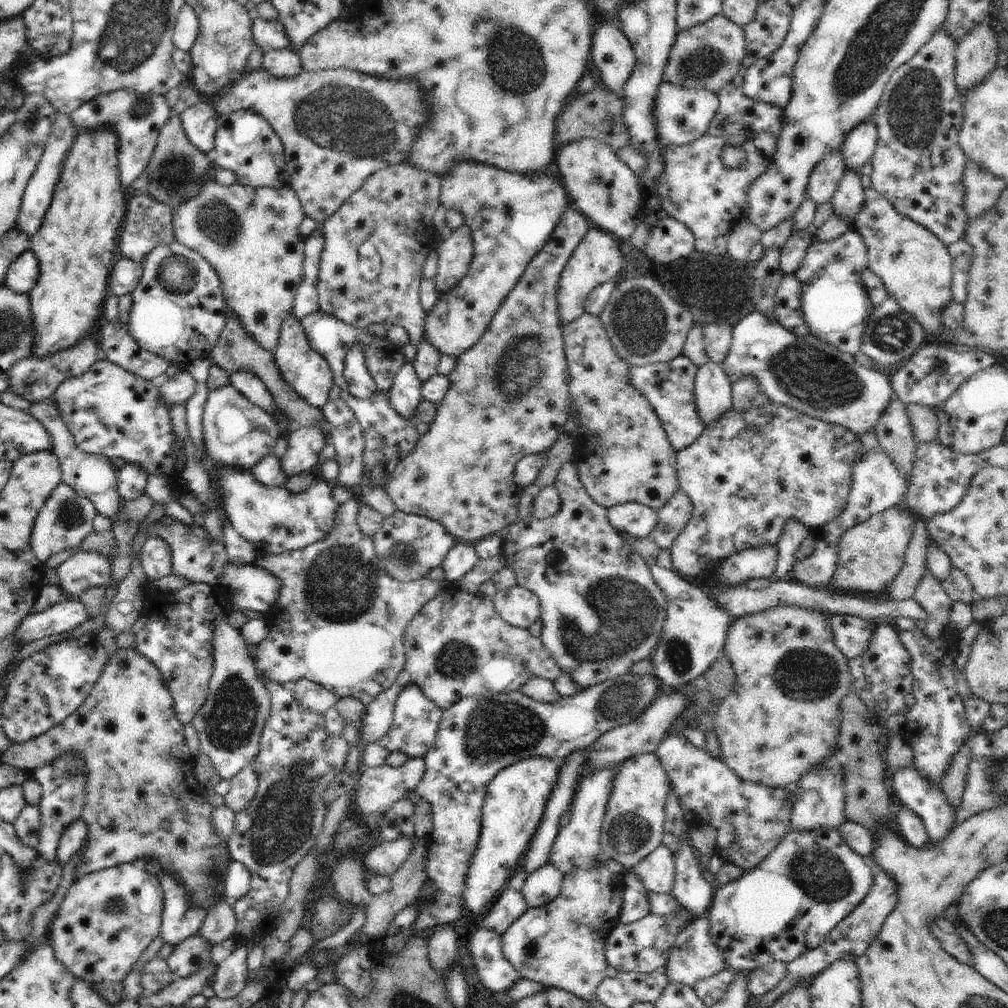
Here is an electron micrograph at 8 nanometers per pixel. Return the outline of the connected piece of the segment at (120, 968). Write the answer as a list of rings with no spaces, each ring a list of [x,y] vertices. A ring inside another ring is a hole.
[[[124,863],[118,866],[105,868],[104,870],[99,870],[98,872],[93,872],[92,874],[88,874],[88,876],[78,878],[78,880],[75,880],[70,886],[68,894],[66,894],[62,904],[60,904],[59,909],[55,912],[51,923],[49,924],[46,939],[51,943],[56,958],[58,958],[58,960],[60,960],[62,964],[72,972],[73,976],[76,976],[76,978],[94,984],[98,984],[98,982],[122,982],[126,976],[128,976],[134,963],[140,958],[140,954],[142,954],[142,952],[150,946],[150,942],[160,934],[164,897],[164,890],[157,886],[150,872],[147,872],[141,865]]]

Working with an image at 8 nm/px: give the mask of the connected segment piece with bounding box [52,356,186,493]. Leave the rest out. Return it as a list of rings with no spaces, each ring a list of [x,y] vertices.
[[[100,356],[96,361],[96,364],[93,364],[86,374],[78,376],[78,378],[72,377],[64,380],[64,382],[58,386],[56,392],[54,392],[52,402],[60,411],[60,416],[62,417],[64,424],[66,424],[66,428],[70,430],[70,434],[74,437],[76,446],[78,446],[80,450],[90,454],[104,454],[104,456],[107,456],[108,458],[118,458],[119,456],[128,464],[138,464],[140,468],[144,469],[147,476],[164,474],[164,478],[166,478],[166,482],[168,483],[168,486],[172,488],[172,491],[178,489],[178,486],[180,486],[180,492],[186,493],[186,490],[182,490],[182,488],[186,486],[185,480],[182,478],[182,471],[184,468],[176,468],[176,452],[174,452],[174,450],[176,450],[176,434],[174,434],[174,426],[172,426],[172,418],[170,416],[171,407],[166,406],[164,400],[160,398],[160,386],[162,386],[163,381],[163,377],[156,377],[154,380],[144,380],[144,378],[140,378],[140,376],[136,376],[135,374],[124,370],[124,368],[118,366],[118,364],[114,364],[114,362],[110,362],[110,360]]]

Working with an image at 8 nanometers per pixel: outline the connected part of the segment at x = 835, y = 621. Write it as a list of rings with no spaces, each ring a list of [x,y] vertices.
[[[832,615],[828,620],[828,628],[832,630],[836,646],[848,659],[858,658],[858,656],[862,656],[866,652],[866,648],[870,646],[875,626],[875,622],[854,615]]]

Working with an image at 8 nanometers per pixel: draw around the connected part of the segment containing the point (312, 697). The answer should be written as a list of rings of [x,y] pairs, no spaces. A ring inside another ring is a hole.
[[[306,678],[290,685],[294,692],[294,700],[304,708],[318,714],[325,714],[340,700],[338,694],[326,690],[321,684],[316,684]]]

